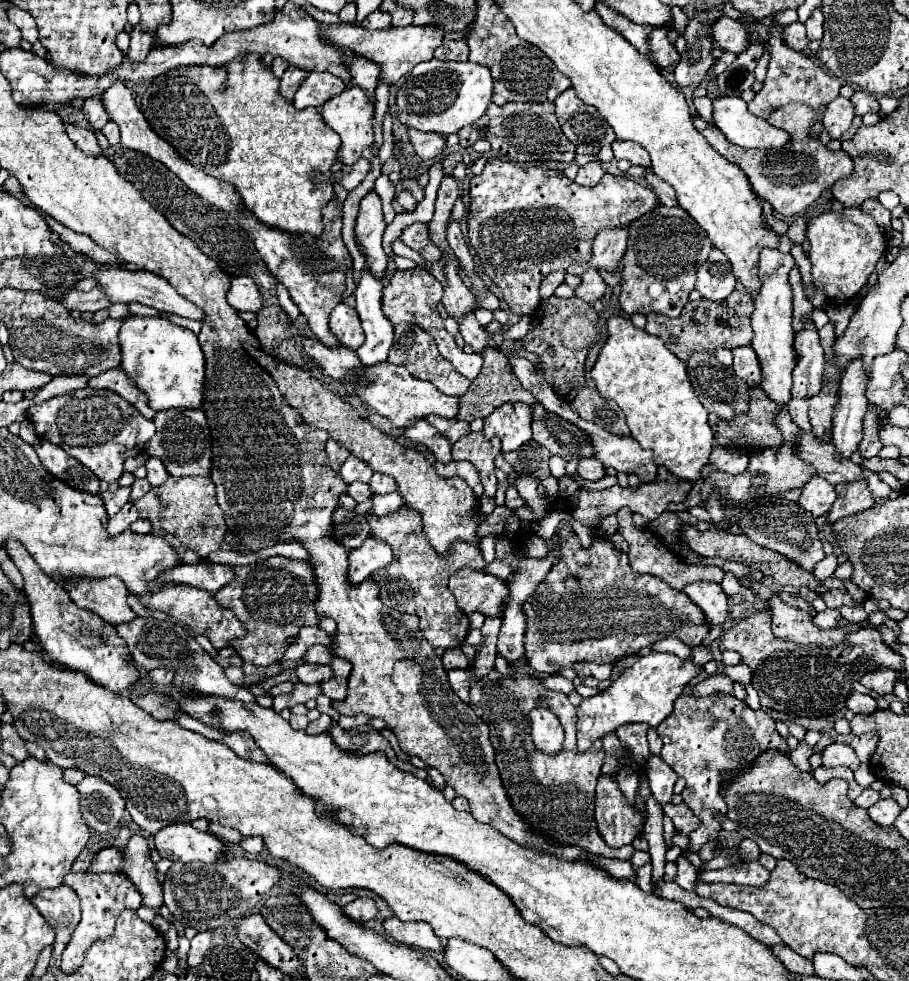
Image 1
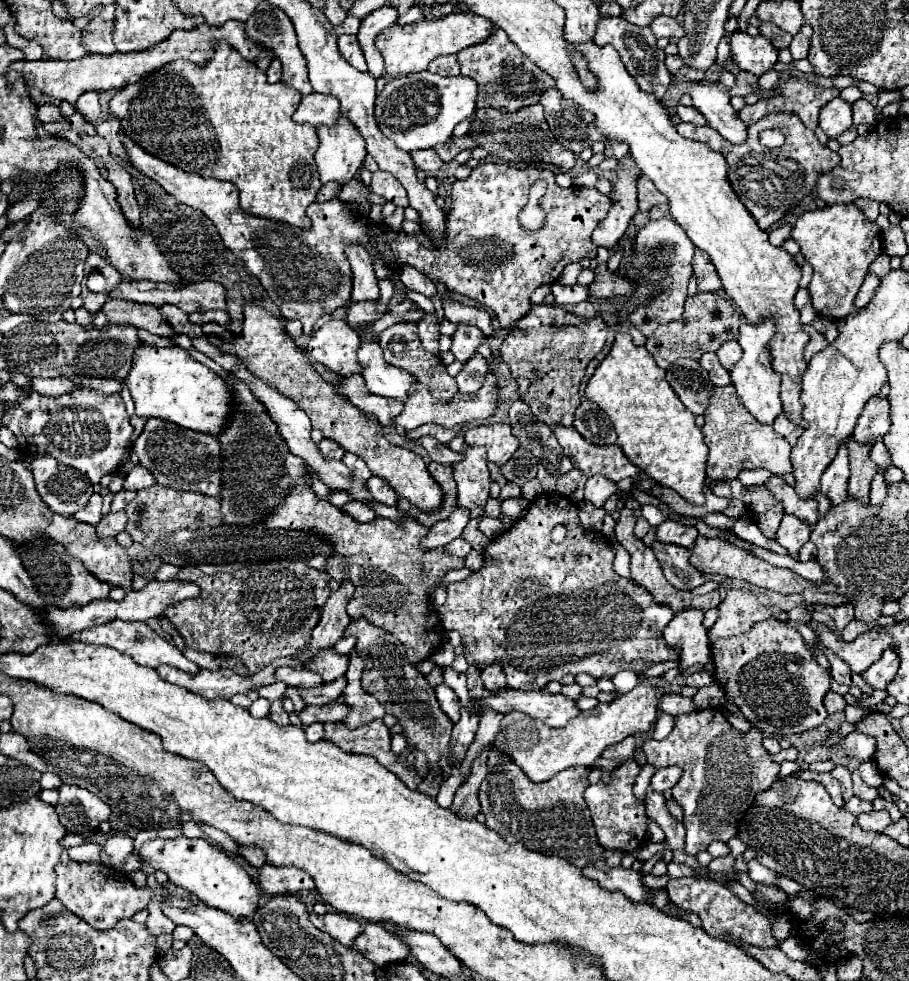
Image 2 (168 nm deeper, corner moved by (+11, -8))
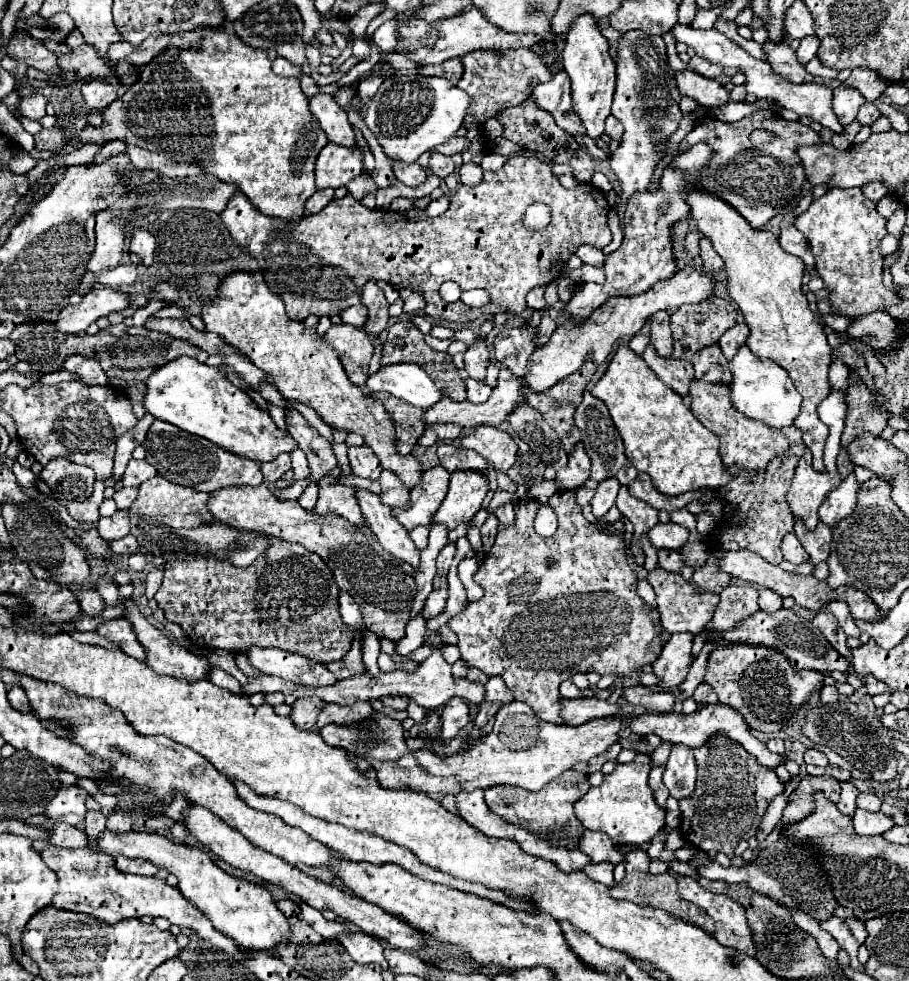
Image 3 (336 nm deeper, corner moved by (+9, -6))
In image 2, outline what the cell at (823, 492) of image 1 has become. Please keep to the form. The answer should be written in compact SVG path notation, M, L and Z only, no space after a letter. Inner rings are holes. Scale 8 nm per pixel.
M784 514L780 528L776 532L776 542L786 550L790 550L790 556L796 558L796 552L800 550L800 546L810 540L810 532L812 532L812 526L806 520L796 518L794 514Z

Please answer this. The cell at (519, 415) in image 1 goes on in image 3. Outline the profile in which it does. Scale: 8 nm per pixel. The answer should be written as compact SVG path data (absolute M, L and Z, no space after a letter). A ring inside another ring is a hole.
M478 426L472 434L464 436L460 440L460 446L478 452L482 458L486 458L494 470L508 472L512 464L516 462L516 444L514 440L500 428L494 426Z

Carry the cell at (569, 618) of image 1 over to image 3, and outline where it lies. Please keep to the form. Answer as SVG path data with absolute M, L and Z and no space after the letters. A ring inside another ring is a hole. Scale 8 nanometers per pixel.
M556 492L552 498L550 498L550 506L554 508L556 516L558 516L558 530L552 538L544 538L544 536L538 536L534 532L534 516L538 512L538 504L532 502L532 500L520 500L516 504L516 522L510 524L510 526L504 526L504 524L498 524L498 534L496 534L496 544L492 546L492 552L490 556L486 556L478 568L478 572L474 574L474 580L484 588L484 596L478 600L478 602L468 602L466 608L462 612L458 612L450 622L450 630L458 636L458 648L462 650L462 660L468 664L468 666L474 666L478 670L482 670L486 676L500 676L506 686L514 692L516 700L520 702L526 702L540 720L546 720L550 724L566 724L564 718L560 716L560 694L558 694L558 686L564 682L564 680L570 680L576 672L582 672L582 674L588 674L588 672L598 672L600 676L604 674L622 674L622 676L630 676L634 672L638 672L644 664L652 664L660 650L662 650L662 640L660 640L660 634L662 634L662 628L660 628L660 614L658 610L652 610L650 606L644 604L644 600L638 596L636 592L636 572L628 566L626 562L626 552L624 552L624 540L618 538L618 536L612 536L608 530L598 530L596 524L588 522L584 516L582 516L582 508L578 506L576 502L576 494L574 492ZM546 558L554 558L554 566L546 566Z

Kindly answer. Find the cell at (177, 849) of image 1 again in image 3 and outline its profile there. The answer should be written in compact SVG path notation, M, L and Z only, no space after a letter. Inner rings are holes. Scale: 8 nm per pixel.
M104 830L94 840L94 848L110 856L122 854L126 858L146 858L158 864L162 870L178 876L178 888L182 896L188 898L202 914L206 914L220 934L232 938L242 952L274 952L280 944L290 944L290 924L274 904L270 892L264 886L228 876L200 848L174 844L166 836L134 830L122 834Z

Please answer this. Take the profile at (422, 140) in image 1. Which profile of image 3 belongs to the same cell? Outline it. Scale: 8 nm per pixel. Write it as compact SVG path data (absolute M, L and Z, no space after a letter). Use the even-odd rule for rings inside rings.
M434 152L434 154L430 156L428 168L430 168L430 172L436 174L440 180L444 180L446 176L450 176L450 174L456 170L454 160L448 158L448 156L444 156L444 154L438 154L438 152Z

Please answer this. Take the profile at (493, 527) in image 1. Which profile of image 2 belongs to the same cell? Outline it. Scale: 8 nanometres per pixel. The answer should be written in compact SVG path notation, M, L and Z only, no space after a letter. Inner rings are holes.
M460 536L448 544L448 552L456 554L456 556L460 556L460 558L464 558L470 550L472 550L472 546L470 546L464 538L460 538Z

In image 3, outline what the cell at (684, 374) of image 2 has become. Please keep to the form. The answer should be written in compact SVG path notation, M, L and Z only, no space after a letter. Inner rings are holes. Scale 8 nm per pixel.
M652 342L646 346L642 358L654 370L654 374L664 384L668 384L674 392L678 392L680 396L686 396L688 394L688 382L694 378L694 370L692 370L690 362L686 362L686 360L666 360L666 358L660 358Z

